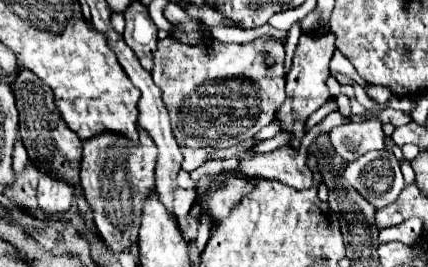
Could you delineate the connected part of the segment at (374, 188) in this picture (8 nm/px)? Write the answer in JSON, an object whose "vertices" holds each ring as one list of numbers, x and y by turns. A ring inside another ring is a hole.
{"vertices":[[387,149,369,151,357,161,349,163,343,177,355,187,375,209,381,209,397,199,405,187,399,163]]}

